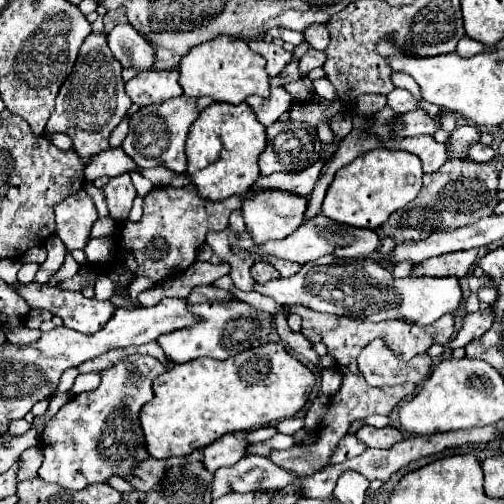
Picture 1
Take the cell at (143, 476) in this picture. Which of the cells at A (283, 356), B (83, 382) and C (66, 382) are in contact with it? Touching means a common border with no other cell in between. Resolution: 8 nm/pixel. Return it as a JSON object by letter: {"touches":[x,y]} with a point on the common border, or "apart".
{"A":{"touches":[159,458]},"B":"apart","C":"apart"}

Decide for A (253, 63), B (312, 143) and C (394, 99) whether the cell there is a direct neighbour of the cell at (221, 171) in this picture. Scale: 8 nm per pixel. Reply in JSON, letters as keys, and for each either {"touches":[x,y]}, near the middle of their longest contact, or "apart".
{"A":{"touches":[230,102]},"B":{"touches":[262,151]},"C":"apart"}

